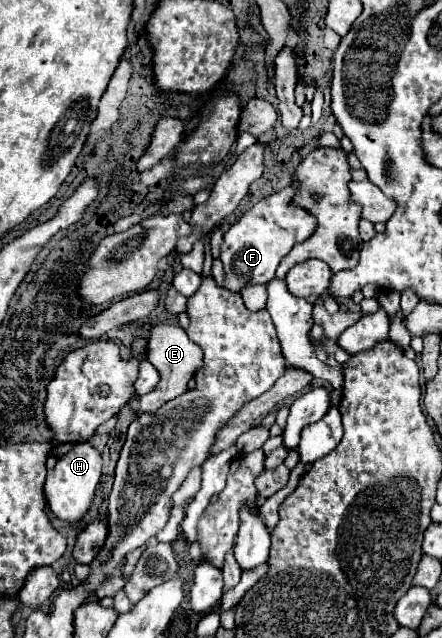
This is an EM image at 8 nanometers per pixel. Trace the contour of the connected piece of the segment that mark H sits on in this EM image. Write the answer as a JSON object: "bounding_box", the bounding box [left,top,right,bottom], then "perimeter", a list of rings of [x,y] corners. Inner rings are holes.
{"bounding_box":[44,441,102,525],"perimeter":[[[88,441],[56,445],[48,455],[48,477],[44,485],[44,495],[52,513],[60,521],[78,525],[90,511],[100,477],[102,477],[102,457]]]}

